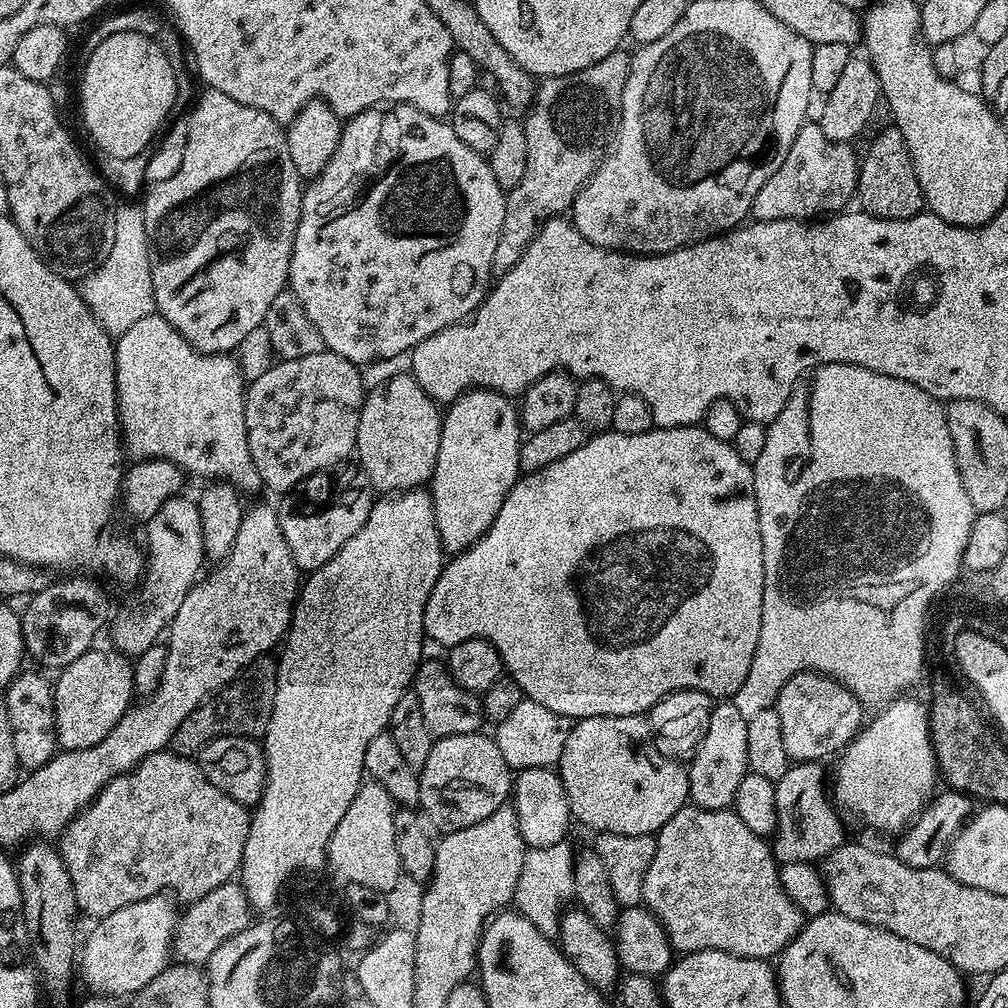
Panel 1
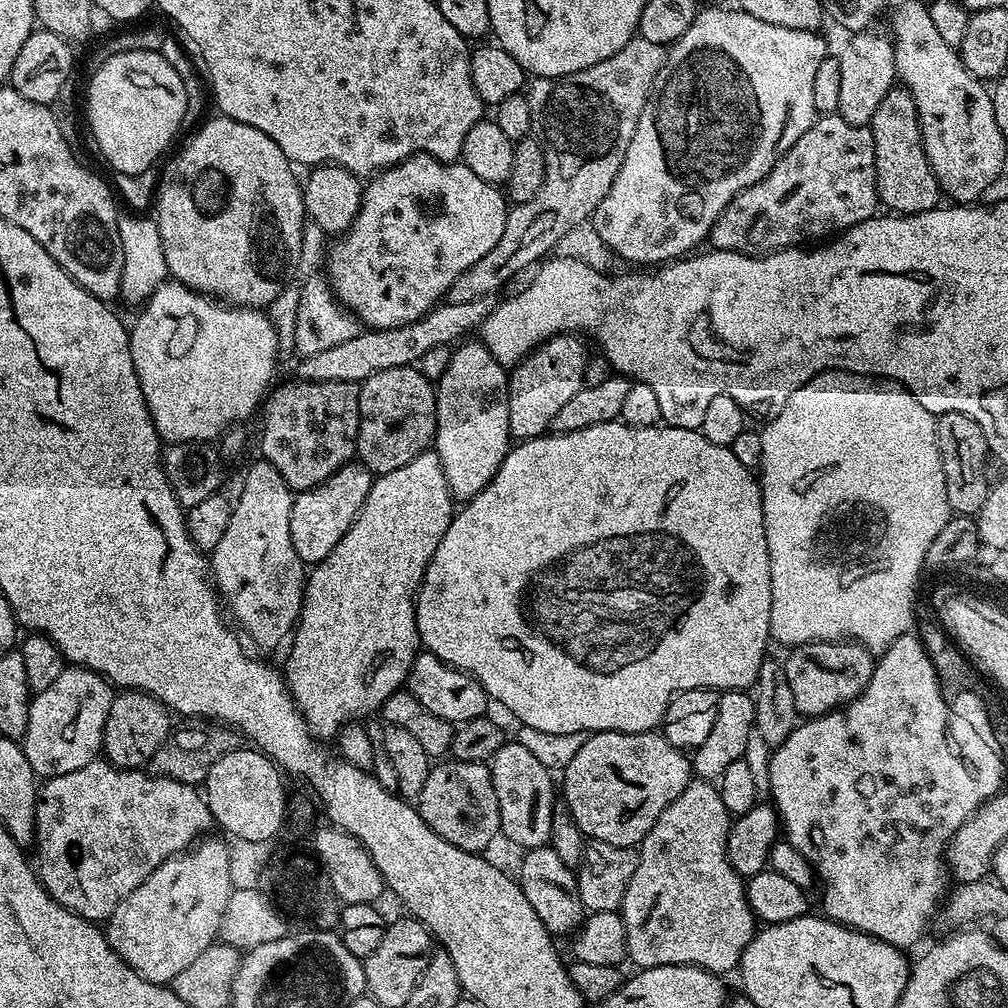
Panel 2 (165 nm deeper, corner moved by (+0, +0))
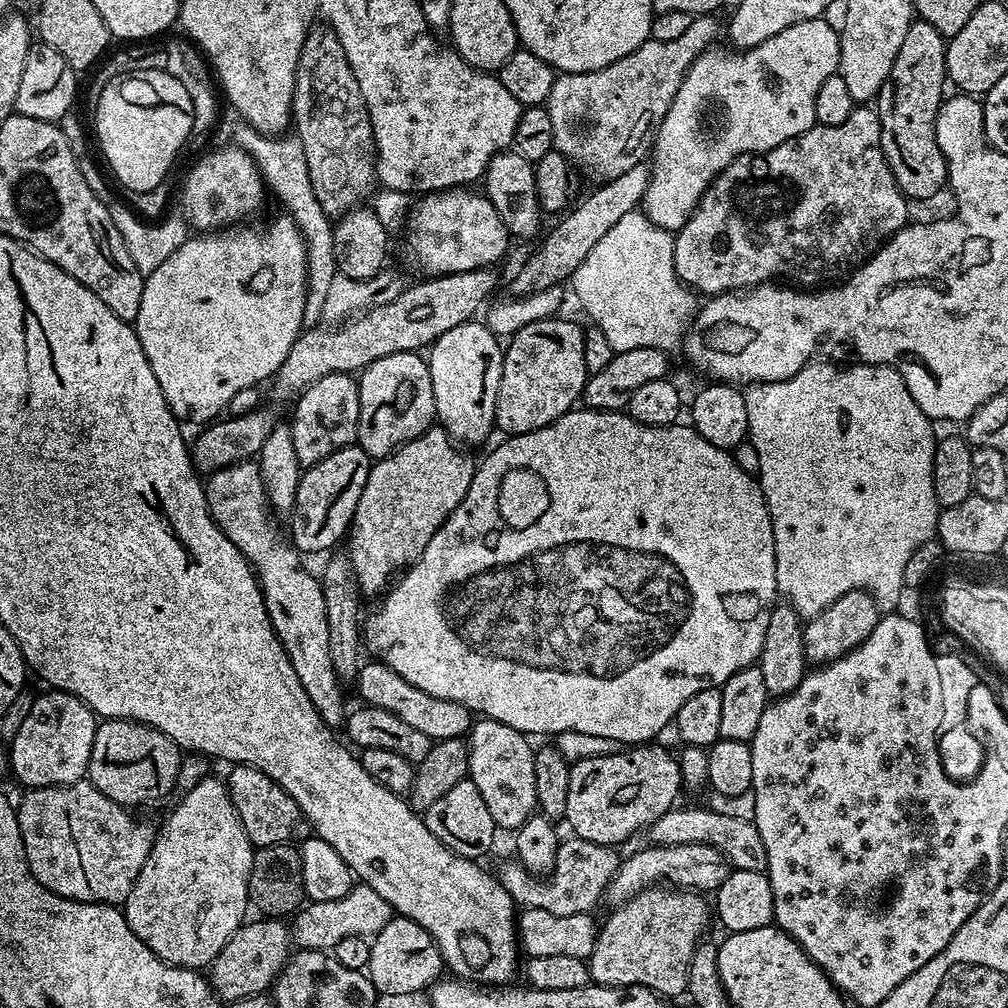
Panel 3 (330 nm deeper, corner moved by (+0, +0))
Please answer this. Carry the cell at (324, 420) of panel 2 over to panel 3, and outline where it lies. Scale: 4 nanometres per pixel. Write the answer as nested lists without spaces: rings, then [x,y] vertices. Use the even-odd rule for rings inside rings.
[[[335,372],[329,376],[323,376],[321,380],[299,393],[296,402],[290,427],[294,450],[298,454],[298,462],[301,466],[312,468],[318,462],[322,462],[322,458],[356,444],[360,413],[360,385],[349,373]]]

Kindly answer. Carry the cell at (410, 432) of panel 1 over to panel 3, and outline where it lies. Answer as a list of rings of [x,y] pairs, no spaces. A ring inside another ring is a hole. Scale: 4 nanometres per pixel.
[[[420,352],[386,354],[359,373],[360,413],[356,444],[373,458],[389,456],[406,442],[418,438],[436,420],[434,386],[428,361]]]

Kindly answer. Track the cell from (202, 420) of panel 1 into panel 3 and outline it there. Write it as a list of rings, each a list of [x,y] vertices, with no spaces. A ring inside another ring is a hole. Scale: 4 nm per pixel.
[[[279,214],[269,222],[268,228],[247,228],[247,223],[241,222],[235,226],[208,230],[203,234],[193,235],[158,270],[154,270],[144,277],[142,290],[142,306],[138,306],[138,318],[134,327],[138,334],[138,342],[142,342],[142,350],[146,354],[146,362],[150,362],[150,370],[154,370],[154,378],[158,378],[158,386],[170,406],[170,410],[181,422],[193,420],[199,426],[215,421],[227,409],[228,403],[238,390],[247,387],[263,385],[263,380],[271,381],[276,371],[286,362],[286,354],[290,354],[290,346],[305,331],[304,315],[306,314],[306,298],[308,297],[308,255],[304,245],[304,235],[298,230],[291,216]]]

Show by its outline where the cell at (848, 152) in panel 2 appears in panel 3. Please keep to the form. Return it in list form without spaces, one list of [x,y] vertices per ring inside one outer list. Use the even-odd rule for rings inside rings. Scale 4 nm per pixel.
[[[857,106],[838,126],[817,124],[768,152],[739,156],[730,162],[704,191],[691,218],[675,233],[674,266],[683,284],[697,293],[705,292],[708,298],[777,278],[804,286],[824,286],[865,264],[884,241],[905,227],[910,220],[908,207],[910,201],[894,182],[882,154],[879,114],[875,107]]]

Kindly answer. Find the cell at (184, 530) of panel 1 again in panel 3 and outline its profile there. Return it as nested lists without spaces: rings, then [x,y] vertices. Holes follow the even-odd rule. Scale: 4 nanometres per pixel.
[[[245,462],[226,466],[222,470],[211,473],[204,484],[204,493],[210,514],[214,522],[242,550],[242,554],[252,565],[264,590],[264,603],[268,605],[270,622],[274,626],[276,636],[282,642],[286,654],[290,658],[290,666],[294,666],[294,674],[298,674],[298,682],[302,682],[302,690],[306,690],[306,698],[314,702],[322,722],[326,722],[329,728],[336,730],[345,723],[346,707],[344,708],[344,692],[340,680],[337,679],[334,663],[330,660],[330,635],[329,623],[326,616],[326,599],[323,598],[323,586],[321,581],[311,576],[300,565],[301,553],[296,551],[295,544],[287,535],[282,536],[276,524],[272,521],[273,511],[270,509],[268,491],[262,482],[259,463]]]

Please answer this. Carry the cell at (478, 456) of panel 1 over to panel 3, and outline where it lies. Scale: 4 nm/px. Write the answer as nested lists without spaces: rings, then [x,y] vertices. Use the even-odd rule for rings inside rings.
[[[469,322],[446,330],[427,353],[434,386],[436,420],[461,445],[480,444],[496,428],[498,382],[502,382],[504,348],[487,323]]]

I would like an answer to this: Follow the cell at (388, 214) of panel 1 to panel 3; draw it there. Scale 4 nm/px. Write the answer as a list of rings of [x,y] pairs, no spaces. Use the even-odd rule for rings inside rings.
[[[445,190],[421,195],[406,216],[408,258],[425,277],[492,268],[504,256],[510,237],[498,210],[476,190]]]

